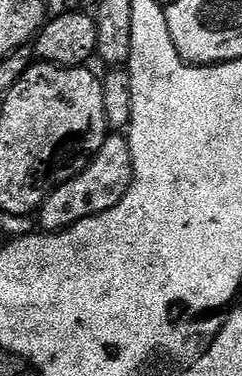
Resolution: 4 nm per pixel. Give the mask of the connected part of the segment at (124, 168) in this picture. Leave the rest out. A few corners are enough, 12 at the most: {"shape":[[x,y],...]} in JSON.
{"shape":[[107,136],[83,173],[37,210],[45,232],[116,207],[134,180],[130,143]]}

